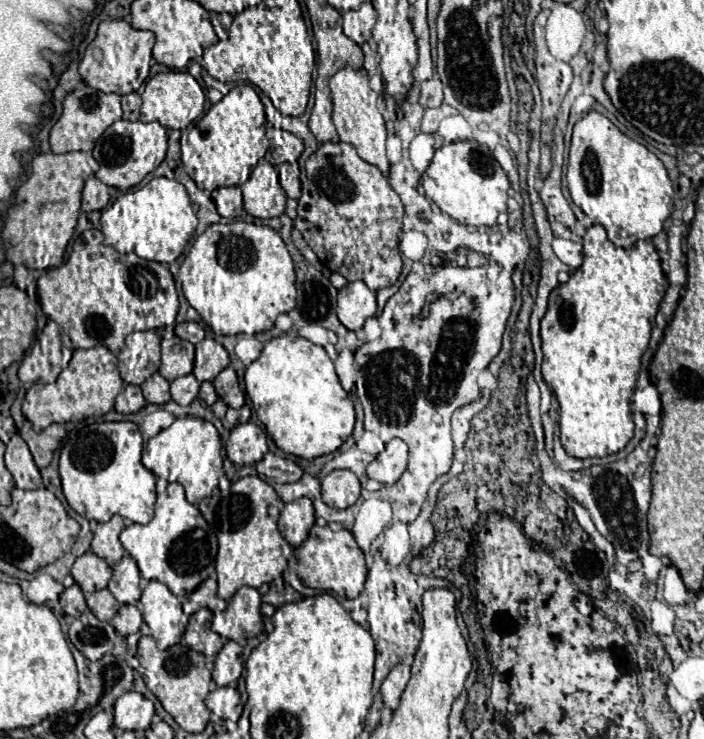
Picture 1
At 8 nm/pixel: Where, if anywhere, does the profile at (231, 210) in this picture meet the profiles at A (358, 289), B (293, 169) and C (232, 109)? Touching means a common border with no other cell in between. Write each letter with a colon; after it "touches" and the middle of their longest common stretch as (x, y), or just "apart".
A: apart
B: apart
C: touches (226, 186)

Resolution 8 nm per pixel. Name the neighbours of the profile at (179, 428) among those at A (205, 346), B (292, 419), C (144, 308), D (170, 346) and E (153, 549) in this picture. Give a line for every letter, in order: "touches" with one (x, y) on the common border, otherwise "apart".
A: apart
B: apart
C: apart
D: apart
E: touches (184, 492)

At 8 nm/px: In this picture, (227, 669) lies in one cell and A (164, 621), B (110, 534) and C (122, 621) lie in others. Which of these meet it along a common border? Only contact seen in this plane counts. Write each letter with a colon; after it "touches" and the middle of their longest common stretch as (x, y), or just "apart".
A: apart
B: apart
C: apart

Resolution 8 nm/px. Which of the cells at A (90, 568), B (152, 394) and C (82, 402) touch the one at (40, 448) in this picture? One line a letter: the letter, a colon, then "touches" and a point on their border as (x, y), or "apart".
A: apart
B: apart
C: touches (45, 427)

